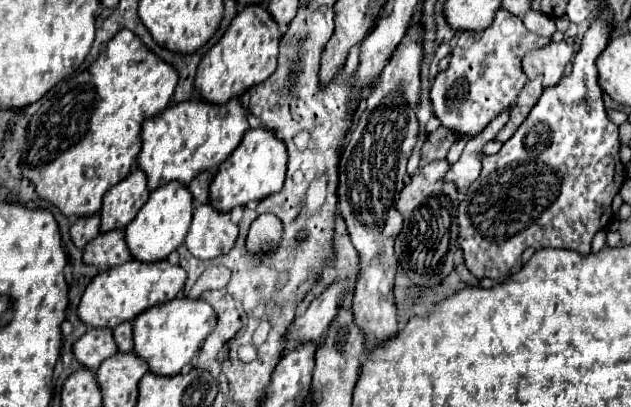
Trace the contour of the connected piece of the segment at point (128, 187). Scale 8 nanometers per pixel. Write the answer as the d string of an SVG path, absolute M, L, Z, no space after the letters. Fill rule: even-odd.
M134 169L126 179L116 183L104 195L104 205L100 209L100 231L110 231L112 227L126 227L136 217L140 207L148 201L148 195L150 189L146 183L146 173L142 169Z

